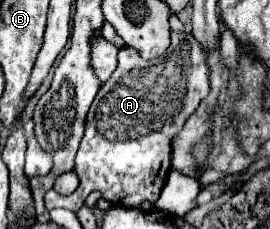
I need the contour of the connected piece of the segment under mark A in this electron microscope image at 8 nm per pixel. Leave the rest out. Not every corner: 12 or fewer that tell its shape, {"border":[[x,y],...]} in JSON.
{"border":[[172,32],[160,58],[120,48],[74,160],[78,212],[156,202],[170,140],[208,96],[206,50]]}

